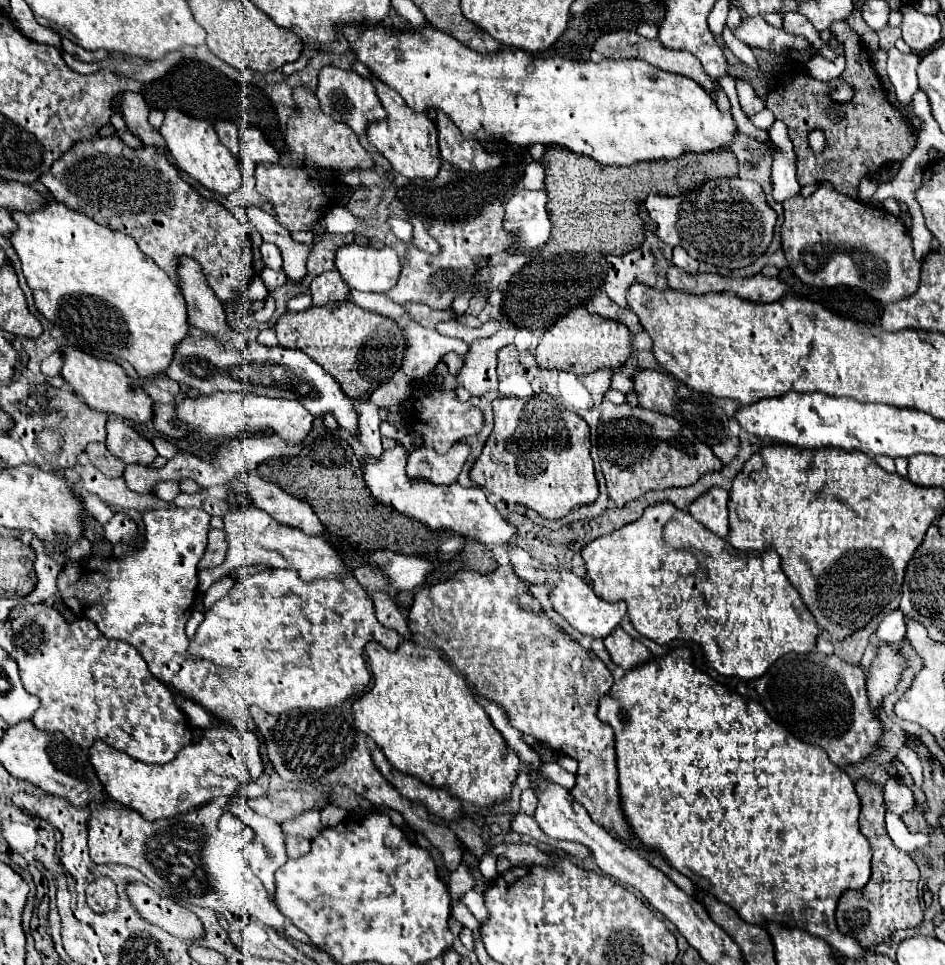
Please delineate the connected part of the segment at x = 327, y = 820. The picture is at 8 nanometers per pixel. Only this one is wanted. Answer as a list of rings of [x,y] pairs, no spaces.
[[[332,804],[330,810],[324,808],[324,810],[320,812],[320,816],[322,816],[322,826],[324,826],[324,828],[334,828],[334,826],[338,826],[338,824],[346,818],[346,810],[342,810],[340,806]]]

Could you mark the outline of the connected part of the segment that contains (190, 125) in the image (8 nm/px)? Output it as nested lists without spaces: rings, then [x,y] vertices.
[[[168,108],[160,132],[166,138],[170,154],[176,158],[178,166],[182,170],[186,170],[190,176],[194,176],[202,186],[206,186],[218,194],[224,194],[224,196],[228,196],[230,192],[234,192],[240,186],[238,158],[234,154],[230,154],[230,150],[226,150],[226,146],[222,146],[222,142],[218,140],[218,134],[214,132],[214,126],[210,122],[190,118],[186,114],[182,114],[180,110]]]

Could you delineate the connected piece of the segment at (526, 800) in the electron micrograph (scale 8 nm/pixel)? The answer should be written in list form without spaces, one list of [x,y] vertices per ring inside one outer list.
[[[530,786],[528,790],[524,790],[522,796],[520,796],[520,806],[522,806],[520,810],[522,810],[524,814],[534,816],[534,810],[536,810],[536,806],[538,806],[538,788]]]

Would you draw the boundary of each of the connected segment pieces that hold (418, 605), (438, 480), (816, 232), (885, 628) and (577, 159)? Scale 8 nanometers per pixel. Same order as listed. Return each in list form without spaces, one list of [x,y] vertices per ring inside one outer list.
[[[508,566],[506,570],[496,568],[490,574],[460,570],[448,582],[422,588],[416,592],[408,616],[412,636],[418,640],[426,640],[426,644],[442,650],[458,668],[458,672],[470,684],[474,684],[480,696],[484,696],[486,700],[490,698],[490,702],[498,704],[506,712],[510,724],[516,730],[534,736],[538,742],[578,762],[576,786],[570,790],[570,794],[588,810],[590,818],[598,826],[602,826],[616,840],[628,840],[636,848],[650,850],[632,832],[632,826],[626,814],[622,812],[614,752],[614,730],[608,722],[602,722],[598,718],[598,700],[614,684],[612,672],[604,662],[596,658],[592,650],[582,648],[544,614],[544,608],[532,596],[528,582],[518,578],[512,566]]]
[[[456,442],[446,454],[422,446],[410,452],[406,472],[410,472],[410,478],[428,478],[434,484],[450,484],[456,482],[468,454],[470,446],[466,442]]]
[[[824,182],[812,196],[808,198],[790,198],[784,202],[784,226],[782,226],[782,250],[794,274],[812,286],[852,286],[868,292],[872,298],[882,304],[890,304],[894,300],[906,298],[912,290],[918,288],[920,278],[920,262],[914,260],[912,254],[912,238],[906,226],[896,220],[896,216],[886,216],[884,210],[866,206],[854,198],[838,194],[828,182]]]
[[[900,610],[886,614],[884,620],[876,628],[876,638],[888,646],[900,644],[904,640],[904,636],[906,636],[906,622],[904,622],[904,616]]]
[[[548,146],[548,152],[544,154],[544,158],[540,160],[542,166],[546,166],[546,192],[548,192],[548,214],[550,214],[550,220],[552,220],[552,234],[548,238],[548,246],[552,246],[554,250],[572,250],[572,252],[578,252],[578,254],[584,254],[592,264],[606,264],[606,256],[608,254],[626,254],[630,250],[636,250],[642,246],[644,242],[644,224],[640,220],[640,202],[644,202],[650,194],[660,194],[660,196],[680,196],[684,192],[690,192],[690,190],[696,190],[700,188],[704,182],[712,180],[712,178],[706,178],[706,158],[710,158],[710,154],[684,154],[680,158],[676,158],[674,162],[638,162],[638,166],[602,166],[598,162],[594,162],[592,158],[586,158],[586,156],[580,156],[580,154],[574,154],[566,148],[560,148],[560,146]]]

